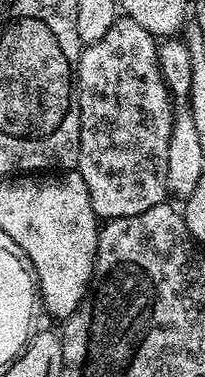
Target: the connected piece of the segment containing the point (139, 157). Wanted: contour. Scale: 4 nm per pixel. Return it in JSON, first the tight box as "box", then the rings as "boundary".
{"box":[75,16,175,220],"boundary":[[[121,16],[116,18],[113,28],[101,36],[101,40],[86,43],[79,52],[79,64],[75,67],[75,88],[79,104],[79,174],[85,180],[85,188],[89,188],[89,200],[93,204],[95,217],[100,220],[137,216],[141,212],[149,212],[157,204],[161,204],[168,197],[167,173],[169,172],[169,136],[173,132],[175,106],[169,88],[163,79],[161,64],[159,63],[159,42],[157,38],[141,28],[136,21],[129,19],[129,24],[121,32]]]}

